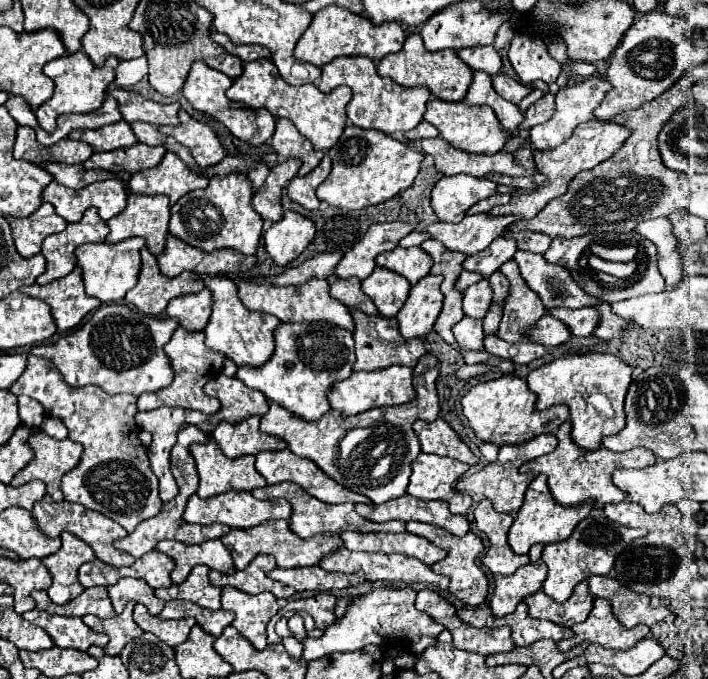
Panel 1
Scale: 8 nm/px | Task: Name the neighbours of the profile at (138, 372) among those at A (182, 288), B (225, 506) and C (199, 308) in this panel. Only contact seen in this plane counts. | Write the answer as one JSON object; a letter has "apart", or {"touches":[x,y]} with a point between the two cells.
{"A":{"touches":[140,311]},"B":"apart","C":{"touches":[171,318]}}

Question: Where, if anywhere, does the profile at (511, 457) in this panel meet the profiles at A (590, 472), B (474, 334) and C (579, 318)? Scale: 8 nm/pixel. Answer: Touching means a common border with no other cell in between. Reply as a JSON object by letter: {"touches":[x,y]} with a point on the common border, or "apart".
{"A":{"touches":[538,457]},"B":"apart","C":"apart"}

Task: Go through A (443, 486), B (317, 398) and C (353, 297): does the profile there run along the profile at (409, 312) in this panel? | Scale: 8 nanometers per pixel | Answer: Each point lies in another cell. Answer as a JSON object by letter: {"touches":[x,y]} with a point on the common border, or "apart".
{"A":"apart","B":"apart","C":"apart"}

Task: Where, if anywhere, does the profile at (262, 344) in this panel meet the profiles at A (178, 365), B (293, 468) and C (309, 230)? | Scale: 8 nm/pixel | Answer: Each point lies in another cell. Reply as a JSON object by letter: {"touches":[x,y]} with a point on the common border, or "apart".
{"A":{"touches":[210,347]},"B":"apart","C":"apart"}

